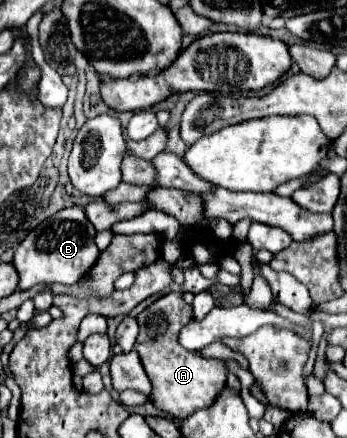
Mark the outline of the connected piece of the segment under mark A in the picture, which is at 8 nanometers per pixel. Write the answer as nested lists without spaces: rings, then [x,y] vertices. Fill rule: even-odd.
[[[168,292],[138,314],[140,336],[134,346],[154,386],[150,400],[160,410],[178,418],[188,418],[200,408],[210,408],[216,402],[216,396],[224,390],[228,376],[222,360],[204,360],[196,352],[180,348],[176,332],[182,328],[180,322],[190,322],[190,318],[192,306],[182,302],[182,292]]]

